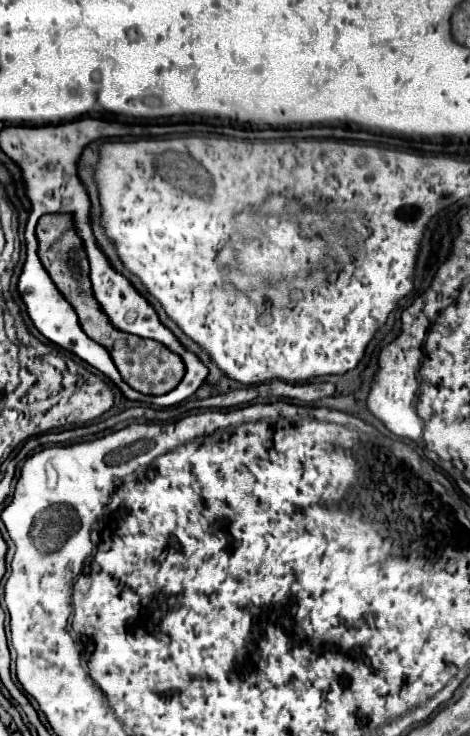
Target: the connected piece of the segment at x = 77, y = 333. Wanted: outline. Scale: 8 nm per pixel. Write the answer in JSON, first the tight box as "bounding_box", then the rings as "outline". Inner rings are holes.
{"bounding_box":[17,256,91,366],"outline":[[[29,256],[27,264],[23,266],[23,272],[19,276],[17,282],[17,292],[27,308],[27,314],[33,322],[33,326],[53,344],[57,344],[59,348],[79,356],[83,362],[87,362],[91,366],[91,338],[87,338],[87,334],[81,332],[81,326],[77,322],[77,314],[75,310],[71,310],[71,306],[67,304],[65,298],[61,298],[61,294],[55,290],[55,284],[51,282],[51,278],[47,278],[47,272],[43,270],[41,262],[37,256]]]}

